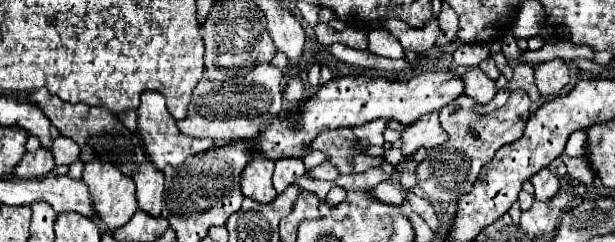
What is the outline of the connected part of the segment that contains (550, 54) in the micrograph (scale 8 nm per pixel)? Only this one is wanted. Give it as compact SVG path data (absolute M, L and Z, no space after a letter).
M559 40L555 44L551 44L551 42L543 44L543 48L537 50L537 52L527 50L519 60L527 62L527 64L529 62L539 64L539 62L545 62L545 60L551 60L551 58L563 58L563 60L585 58L585 60L593 60L595 54L593 54L593 48L587 46L587 44L573 44L569 40Z

